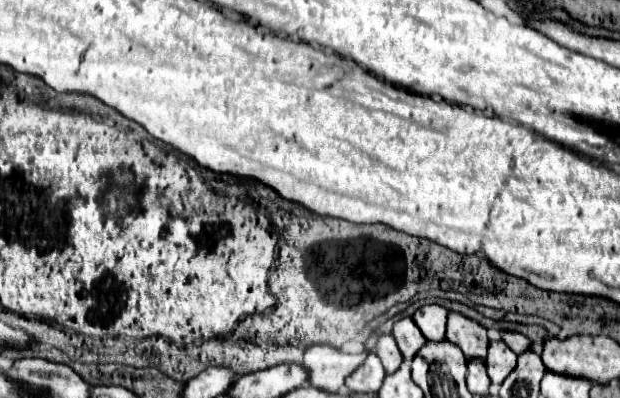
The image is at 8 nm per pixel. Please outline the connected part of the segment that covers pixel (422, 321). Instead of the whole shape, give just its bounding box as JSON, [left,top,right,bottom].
[413,305,447,341]

